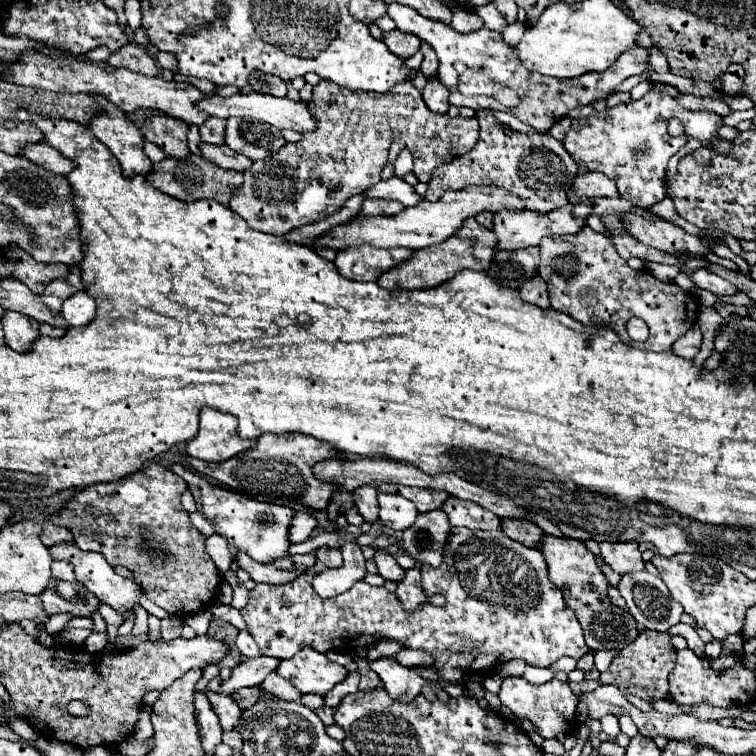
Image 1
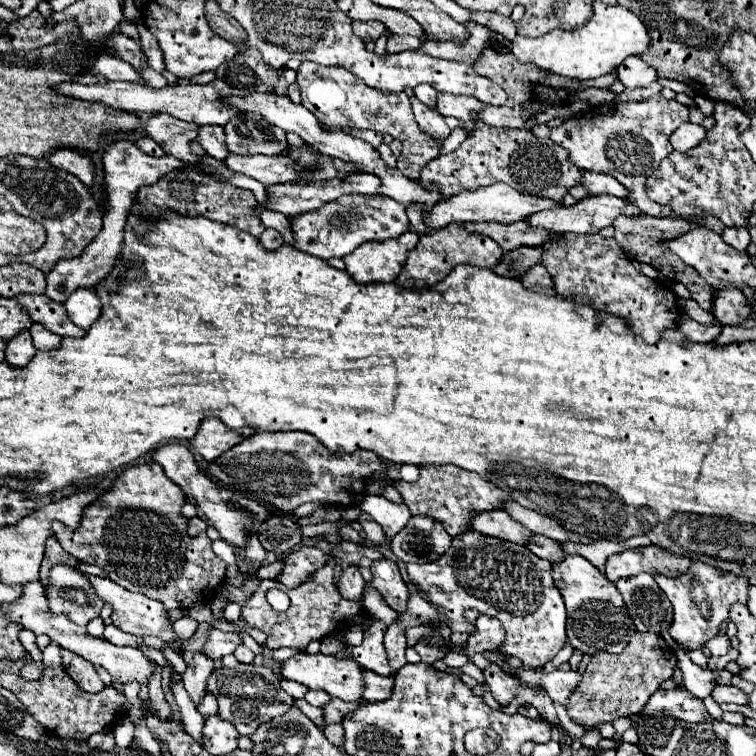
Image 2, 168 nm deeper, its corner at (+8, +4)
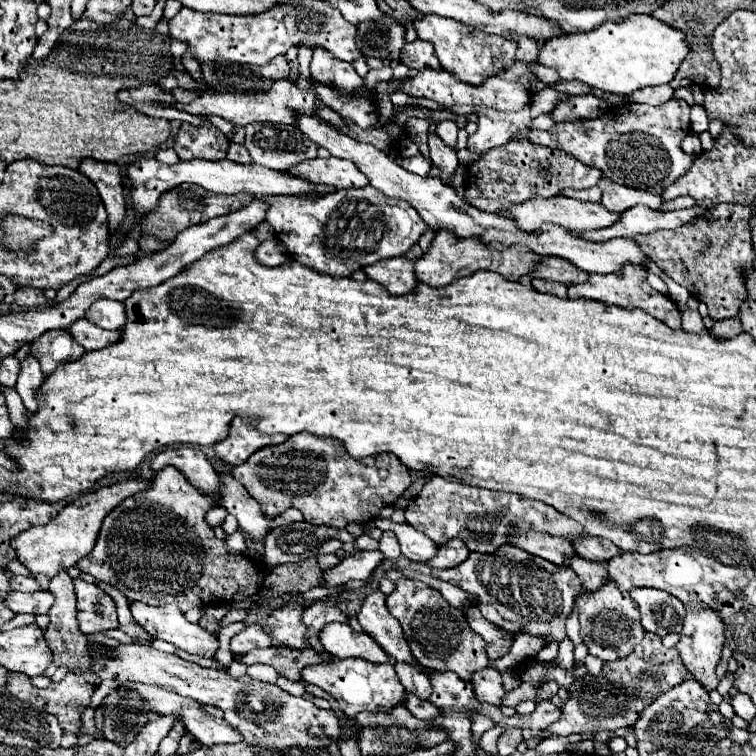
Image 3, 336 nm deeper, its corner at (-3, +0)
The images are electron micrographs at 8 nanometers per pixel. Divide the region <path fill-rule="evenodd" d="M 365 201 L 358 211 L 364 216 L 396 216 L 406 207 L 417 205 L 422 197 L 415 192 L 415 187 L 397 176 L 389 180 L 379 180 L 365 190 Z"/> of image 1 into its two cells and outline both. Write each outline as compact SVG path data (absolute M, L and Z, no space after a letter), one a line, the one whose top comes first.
M397 176L390 177L389 180L379 180L364 192L365 198L387 198L399 201L406 207L417 205L422 197L415 192L415 187L403 181Z
M366 198L358 214L364 216L396 216L405 208L405 205L387 198Z

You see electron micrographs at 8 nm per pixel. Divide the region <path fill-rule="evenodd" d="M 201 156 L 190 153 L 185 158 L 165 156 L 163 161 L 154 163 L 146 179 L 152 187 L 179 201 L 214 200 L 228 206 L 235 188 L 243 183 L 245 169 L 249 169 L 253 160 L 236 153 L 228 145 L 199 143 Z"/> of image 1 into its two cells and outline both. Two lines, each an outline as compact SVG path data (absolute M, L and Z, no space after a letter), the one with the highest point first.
M200 142L199 149L201 149L201 156L204 159L212 161L214 165L218 165L222 169L236 169L237 172L245 172L245 169L249 169L253 164L252 159L234 152L225 144L213 145Z
M190 153L185 158L165 156L163 161L154 163L146 179L152 187L179 201L214 200L228 206L235 188L243 183L242 172L236 169L222 169L204 157Z

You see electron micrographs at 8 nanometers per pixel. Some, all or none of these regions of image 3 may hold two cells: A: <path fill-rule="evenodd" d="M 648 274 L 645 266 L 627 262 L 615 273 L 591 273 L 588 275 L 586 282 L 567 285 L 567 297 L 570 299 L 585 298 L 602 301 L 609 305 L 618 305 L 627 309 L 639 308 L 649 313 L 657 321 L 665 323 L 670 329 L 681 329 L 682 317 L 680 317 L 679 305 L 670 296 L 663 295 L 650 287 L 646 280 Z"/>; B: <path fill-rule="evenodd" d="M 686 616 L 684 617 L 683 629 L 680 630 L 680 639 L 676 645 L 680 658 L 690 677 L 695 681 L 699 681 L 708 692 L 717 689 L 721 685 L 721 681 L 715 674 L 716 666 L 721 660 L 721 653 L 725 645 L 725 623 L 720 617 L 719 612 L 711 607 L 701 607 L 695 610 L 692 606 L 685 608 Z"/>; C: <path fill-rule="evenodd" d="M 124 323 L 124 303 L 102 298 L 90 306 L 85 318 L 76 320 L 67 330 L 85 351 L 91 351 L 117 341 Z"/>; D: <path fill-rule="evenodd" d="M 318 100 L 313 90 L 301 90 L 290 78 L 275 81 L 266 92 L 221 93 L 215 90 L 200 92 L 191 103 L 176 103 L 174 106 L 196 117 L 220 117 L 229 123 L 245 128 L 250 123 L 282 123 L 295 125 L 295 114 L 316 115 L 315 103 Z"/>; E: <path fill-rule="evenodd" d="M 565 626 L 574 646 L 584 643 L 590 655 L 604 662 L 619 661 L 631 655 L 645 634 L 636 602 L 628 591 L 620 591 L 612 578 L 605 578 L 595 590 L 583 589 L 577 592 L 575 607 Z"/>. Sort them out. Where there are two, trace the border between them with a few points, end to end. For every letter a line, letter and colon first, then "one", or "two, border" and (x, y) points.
A: one
B: one
C: two, border (85, 318), (101, 328), (118, 331)
D: one
E: two, border (576, 605), (576, 617), (579, 624), (578, 632), (583, 642)

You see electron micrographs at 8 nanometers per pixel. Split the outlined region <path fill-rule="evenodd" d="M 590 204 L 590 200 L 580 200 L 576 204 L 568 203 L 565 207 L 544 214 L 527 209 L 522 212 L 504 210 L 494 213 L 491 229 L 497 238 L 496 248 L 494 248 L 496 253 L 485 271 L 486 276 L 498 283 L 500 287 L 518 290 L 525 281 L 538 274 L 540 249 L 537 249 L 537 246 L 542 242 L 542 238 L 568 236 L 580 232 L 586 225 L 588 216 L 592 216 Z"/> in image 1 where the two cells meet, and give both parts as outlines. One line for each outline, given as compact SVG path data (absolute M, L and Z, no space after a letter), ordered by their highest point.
M580 200L576 204L568 203L565 207L544 214L531 212L527 209L522 212L504 210L494 213L491 228L495 238L497 238L494 251L504 252L526 249L526 247L539 246L542 238L546 236L568 236L578 233L586 225L588 216L592 216L590 204L590 200Z
M537 246L514 251L494 253L485 274L498 286L518 290L525 281L538 274L539 250Z

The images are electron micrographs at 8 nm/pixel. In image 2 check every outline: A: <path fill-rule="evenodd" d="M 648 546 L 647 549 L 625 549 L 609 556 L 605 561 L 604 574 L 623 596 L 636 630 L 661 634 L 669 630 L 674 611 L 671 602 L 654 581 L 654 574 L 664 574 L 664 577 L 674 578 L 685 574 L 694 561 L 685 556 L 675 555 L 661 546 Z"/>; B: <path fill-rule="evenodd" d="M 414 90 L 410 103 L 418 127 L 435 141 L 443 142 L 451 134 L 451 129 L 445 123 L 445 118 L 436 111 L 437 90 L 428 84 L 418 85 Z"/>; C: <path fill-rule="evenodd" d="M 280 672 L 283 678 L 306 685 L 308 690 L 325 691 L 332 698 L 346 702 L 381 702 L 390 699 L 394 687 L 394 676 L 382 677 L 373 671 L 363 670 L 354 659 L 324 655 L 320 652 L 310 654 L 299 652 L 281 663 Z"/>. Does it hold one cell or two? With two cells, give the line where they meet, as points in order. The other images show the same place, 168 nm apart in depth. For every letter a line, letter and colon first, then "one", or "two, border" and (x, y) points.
A: two, border (653, 576), (646, 572), (640, 572), (622, 577), (614, 583)
B: two, border (414, 96), (425, 104), (435, 110)
C: two, border (363, 670), (364, 688), (362, 699)

